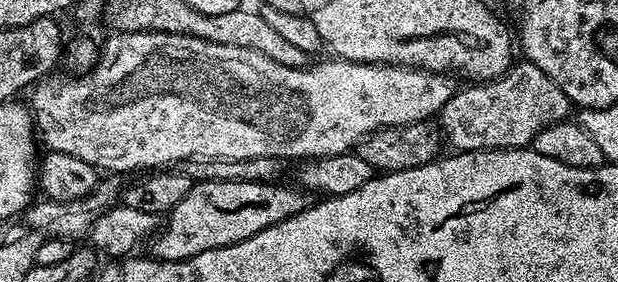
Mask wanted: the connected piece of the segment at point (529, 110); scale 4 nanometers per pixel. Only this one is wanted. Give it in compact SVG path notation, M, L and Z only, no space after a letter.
M529 62L515 63L497 80L474 82L470 88L459 87L448 102L444 102L442 111L436 117L437 127L441 135L451 144L451 149L459 152L481 152L492 148L525 148L533 145L536 134L548 126L558 124L571 115L572 105L564 90L552 82L536 65Z

